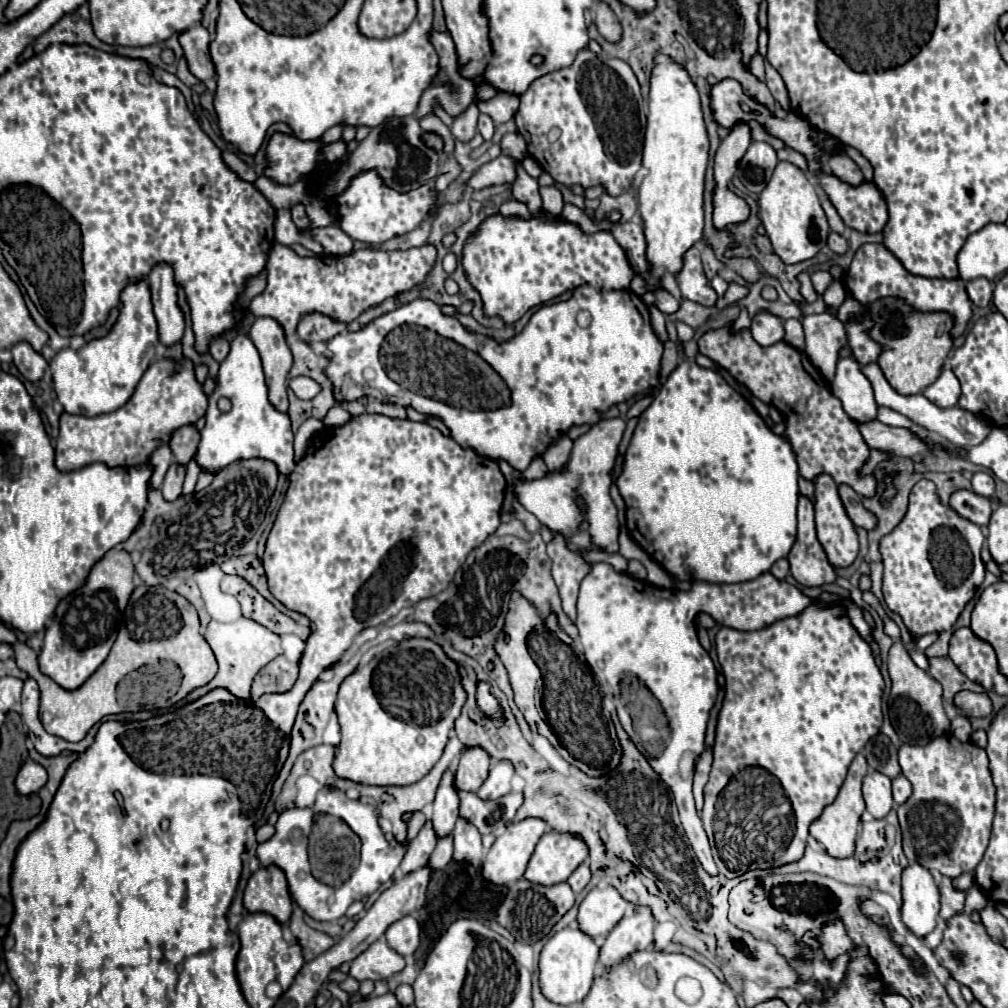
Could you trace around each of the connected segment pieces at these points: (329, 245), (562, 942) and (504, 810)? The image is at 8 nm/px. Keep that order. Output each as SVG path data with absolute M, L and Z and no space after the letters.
M338 225L324 227L324 229L314 229L312 237L322 243L326 255L334 255L334 257L348 255L354 247L354 241L350 239L350 235L346 235Z
M564 927L562 931L554 933L540 953L540 987L542 987L542 993L550 1001L560 1003L560 1005L582 1001L592 987L594 969L598 963L598 953L600 953L600 947L596 945L596 941L590 935L586 935L584 931L580 931L578 927L576 929Z
M472 791L460 793L462 807L460 815L464 819L470 819L478 827L480 833L494 833L502 829L502 825L510 823L518 811L518 807L524 803L522 793L508 793L494 801L484 801Z

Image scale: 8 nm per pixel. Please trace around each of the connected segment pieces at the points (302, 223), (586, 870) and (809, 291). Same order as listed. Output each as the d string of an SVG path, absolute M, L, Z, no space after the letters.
M300 203L292 205L292 207L290 207L290 213L292 213L292 221L294 221L298 227L306 227L306 225L308 225L306 211L304 211L304 207L302 207Z
M584 861L584 863L570 875L568 885L572 887L574 893L580 893L580 891L586 887L588 881L590 881L590 865L588 865L588 861Z
M800 273L800 275L798 275L798 281L800 281L800 291L802 291L806 303L812 303L812 301L818 297L818 293L816 293L814 287L812 287L810 275L808 273Z

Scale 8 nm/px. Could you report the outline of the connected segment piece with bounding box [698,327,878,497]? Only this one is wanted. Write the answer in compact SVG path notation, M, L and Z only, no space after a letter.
M728 327L704 333L698 345L702 355L724 367L738 383L746 385L754 397L772 403L784 415L784 435L792 443L804 479L814 481L818 475L826 473L836 483L850 485L862 497L876 495L878 481L874 473L860 475L862 465L866 465L870 457L870 447L864 441L858 423L844 413L840 399L830 391L828 383L820 379L820 371L812 365L806 353L784 341L772 347L760 347L748 329L732 335L728 333Z

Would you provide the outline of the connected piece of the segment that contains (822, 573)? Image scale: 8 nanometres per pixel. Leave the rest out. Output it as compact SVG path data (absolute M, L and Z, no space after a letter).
M800 497L798 501L798 537L788 555L792 577L806 587L820 587L824 583L831 584L836 573L826 557L824 547L816 537L814 523L814 505Z

